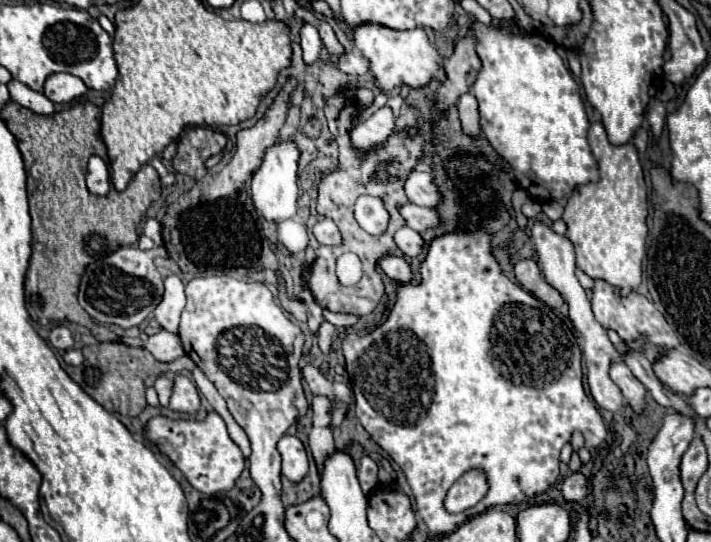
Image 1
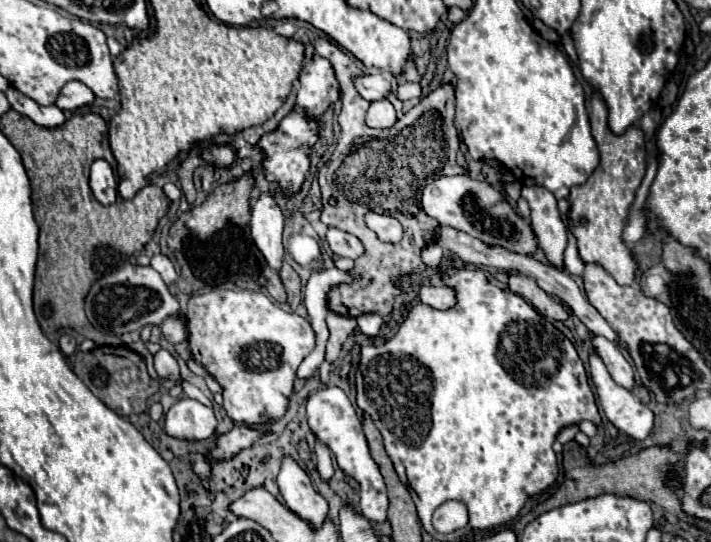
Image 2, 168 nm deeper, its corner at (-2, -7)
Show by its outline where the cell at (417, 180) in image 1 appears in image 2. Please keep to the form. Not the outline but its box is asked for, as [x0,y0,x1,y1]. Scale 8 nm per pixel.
[421,175,539,255]

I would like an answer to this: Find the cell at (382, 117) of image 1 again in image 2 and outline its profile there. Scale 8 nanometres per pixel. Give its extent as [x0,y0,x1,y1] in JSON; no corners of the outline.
[367,99,397,129]

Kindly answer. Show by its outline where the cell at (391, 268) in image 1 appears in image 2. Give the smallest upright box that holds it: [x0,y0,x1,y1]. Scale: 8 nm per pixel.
[419,287,457,309]

